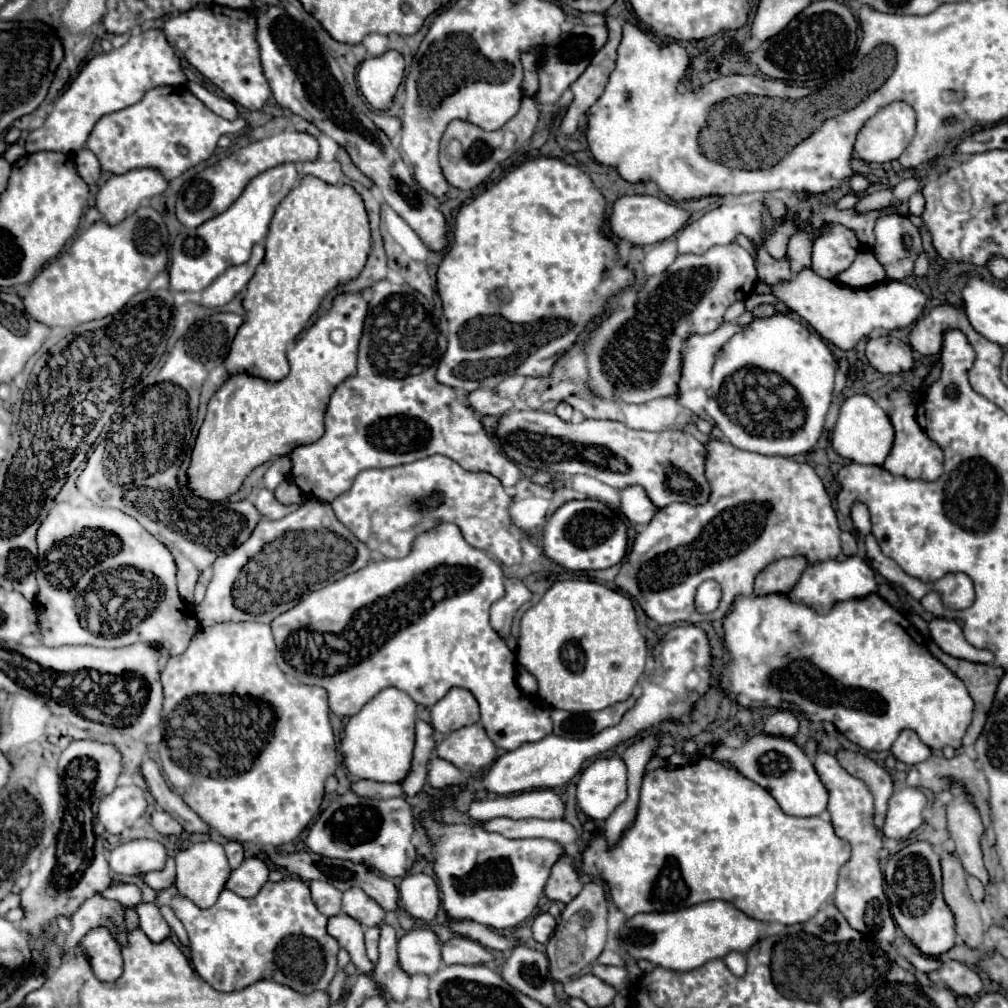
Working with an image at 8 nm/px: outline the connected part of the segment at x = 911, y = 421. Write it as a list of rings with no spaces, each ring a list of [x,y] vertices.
[[[906,388],[892,390],[888,398],[892,402],[892,410],[888,412],[888,416],[894,426],[894,446],[888,454],[888,458],[884,460],[884,468],[894,476],[904,476],[910,480],[924,480],[924,482],[938,480],[942,476],[944,454],[942,454],[942,448],[934,440],[930,440],[916,422],[918,398],[914,398],[914,394]]]

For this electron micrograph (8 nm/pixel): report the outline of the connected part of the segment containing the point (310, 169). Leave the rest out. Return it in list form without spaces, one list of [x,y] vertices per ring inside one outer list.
[[[324,160],[304,162],[304,164],[298,168],[298,180],[302,180],[302,178],[308,176],[308,174],[320,178],[320,180],[326,182],[326,184],[336,184],[336,182],[342,178],[340,164],[338,164],[336,160],[332,160],[332,162],[324,162]]]

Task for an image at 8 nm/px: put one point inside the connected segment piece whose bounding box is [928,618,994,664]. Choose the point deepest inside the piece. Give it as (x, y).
(947, 634)

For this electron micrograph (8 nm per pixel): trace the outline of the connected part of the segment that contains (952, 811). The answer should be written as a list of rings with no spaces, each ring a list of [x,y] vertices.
[[[952,786],[954,802],[948,804],[948,830],[956,842],[956,854],[964,864],[966,874],[988,884],[988,872],[982,864],[980,836],[984,832],[976,808],[966,800],[960,786]]]

